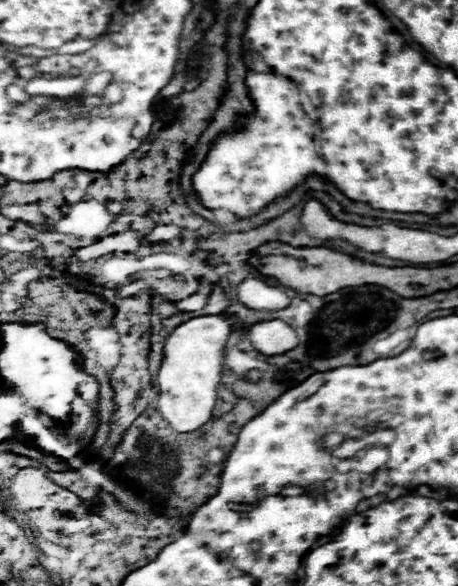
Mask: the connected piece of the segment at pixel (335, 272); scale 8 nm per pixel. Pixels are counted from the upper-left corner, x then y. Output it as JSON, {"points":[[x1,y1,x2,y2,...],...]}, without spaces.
{"points":[[283,242,263,244,257,254,251,256,251,262,257,270,265,270,265,274,273,274,273,278,281,278,287,288,293,288,300,294,312,294,323,297,333,294,347,286,363,286,377,284,377,264,353,258,333,248,293,248]]}

